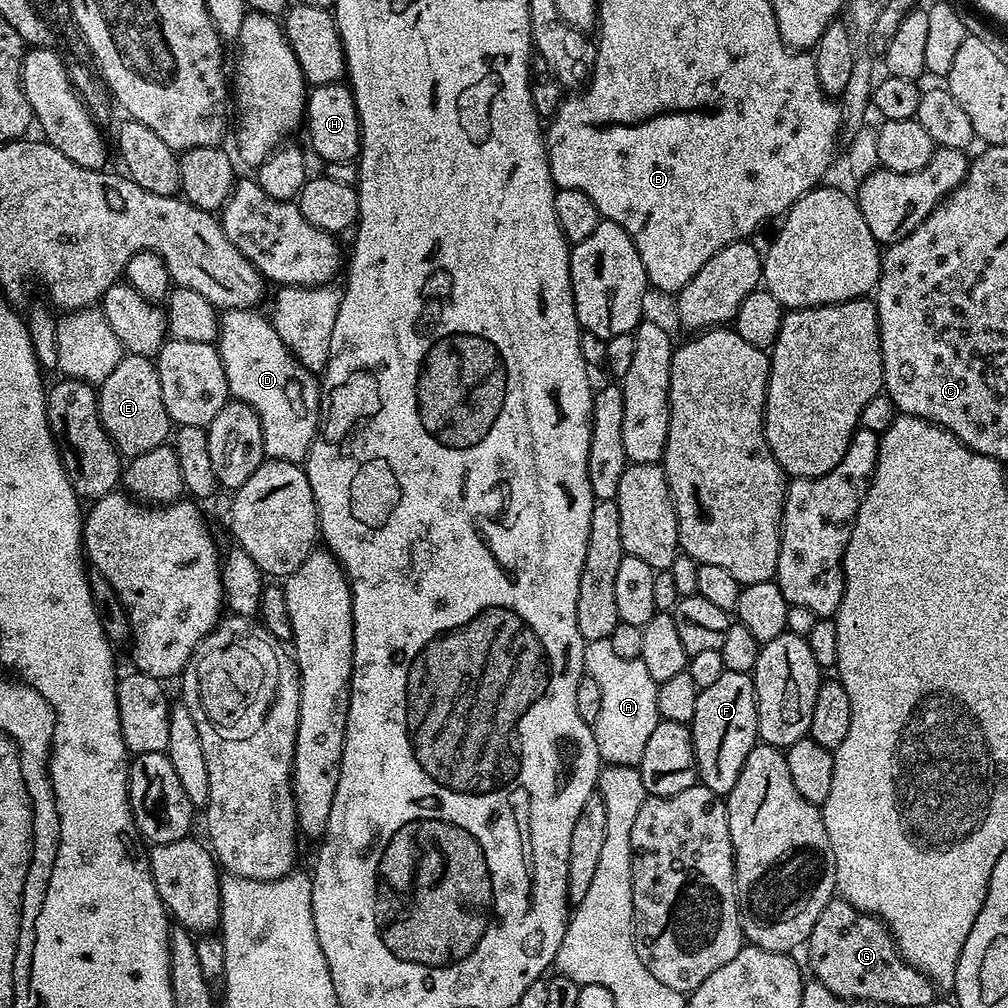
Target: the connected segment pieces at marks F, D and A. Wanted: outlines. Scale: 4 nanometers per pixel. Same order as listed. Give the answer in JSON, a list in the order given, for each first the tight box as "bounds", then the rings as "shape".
[{"bounds":[690,670,760,797],"shape":[[[725,670],[718,682],[700,689],[690,727],[699,783],[714,790],[714,794],[727,797],[728,792],[734,790],[734,782],[738,782],[738,774],[742,774],[746,754],[750,754],[760,735],[756,687],[751,675]]]},{"bounds":[218,308,320,464],"shape":[[[230,308],[221,315],[220,318],[220,339],[218,347],[220,357],[222,358],[222,366],[226,370],[226,382],[228,383],[228,391],[231,399],[241,400],[242,403],[248,404],[258,414],[258,422],[262,426],[262,442],[264,443],[265,457],[274,460],[288,460],[292,464],[300,464],[307,461],[308,451],[312,445],[312,441],[317,439],[318,429],[320,426],[320,385],[317,377],[309,372],[296,360],[290,349],[283,344],[282,338],[275,332],[275,327],[272,325],[271,319],[267,315],[259,316],[259,311],[249,310],[246,308]]]},{"bounds":[584,640,659,765],"shape":[[[589,640],[584,645],[584,671],[598,682],[601,706],[594,725],[596,745],[605,765],[639,765],[647,739],[659,720],[657,690],[646,664],[638,659],[624,659],[607,640]]]}]

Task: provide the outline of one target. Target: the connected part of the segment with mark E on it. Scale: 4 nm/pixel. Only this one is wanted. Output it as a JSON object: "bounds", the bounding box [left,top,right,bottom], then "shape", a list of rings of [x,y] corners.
{"bounds":[98,354,173,457],"shape":[[[125,354],[118,366],[98,386],[100,421],[106,434],[114,442],[121,457],[141,456],[165,443],[173,431],[166,402],[162,402],[162,382],[158,382],[158,370],[147,356]]]}

